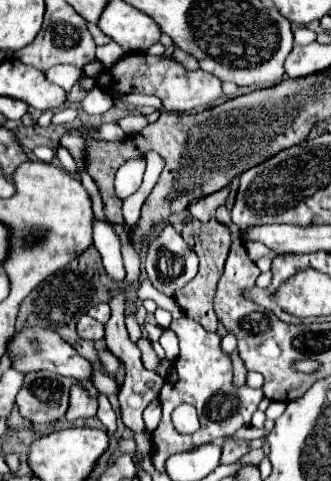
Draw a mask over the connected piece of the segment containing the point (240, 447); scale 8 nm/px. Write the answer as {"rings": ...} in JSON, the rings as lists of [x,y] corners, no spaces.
{"rings":[[[229,441],[229,443],[223,445],[223,459],[221,459],[221,463],[233,463],[241,455],[245,455],[247,451],[249,451],[247,443],[233,443],[233,441]]]}

